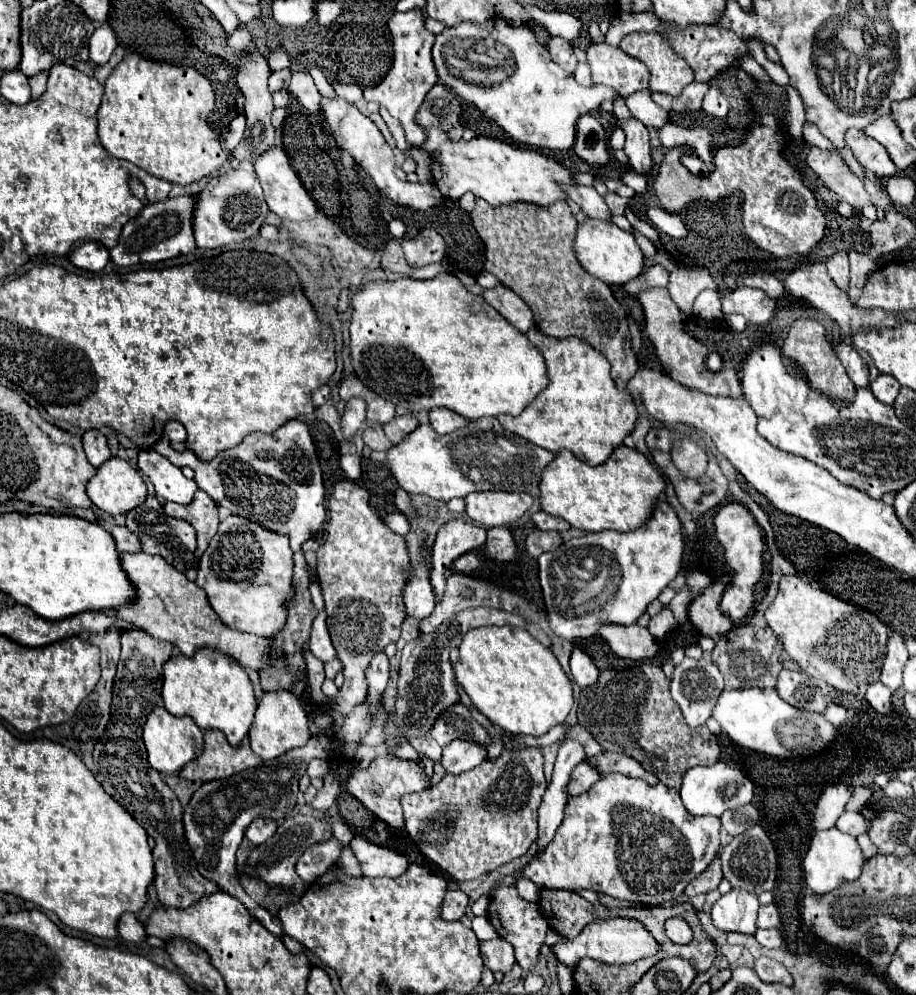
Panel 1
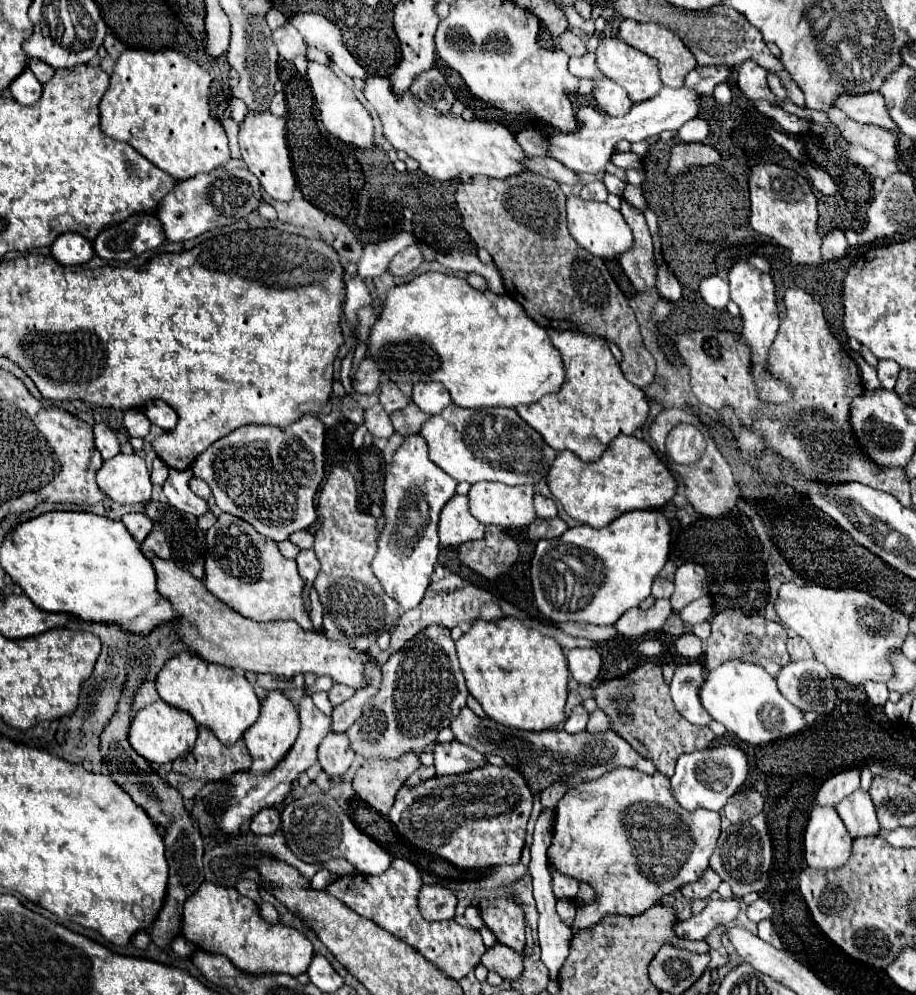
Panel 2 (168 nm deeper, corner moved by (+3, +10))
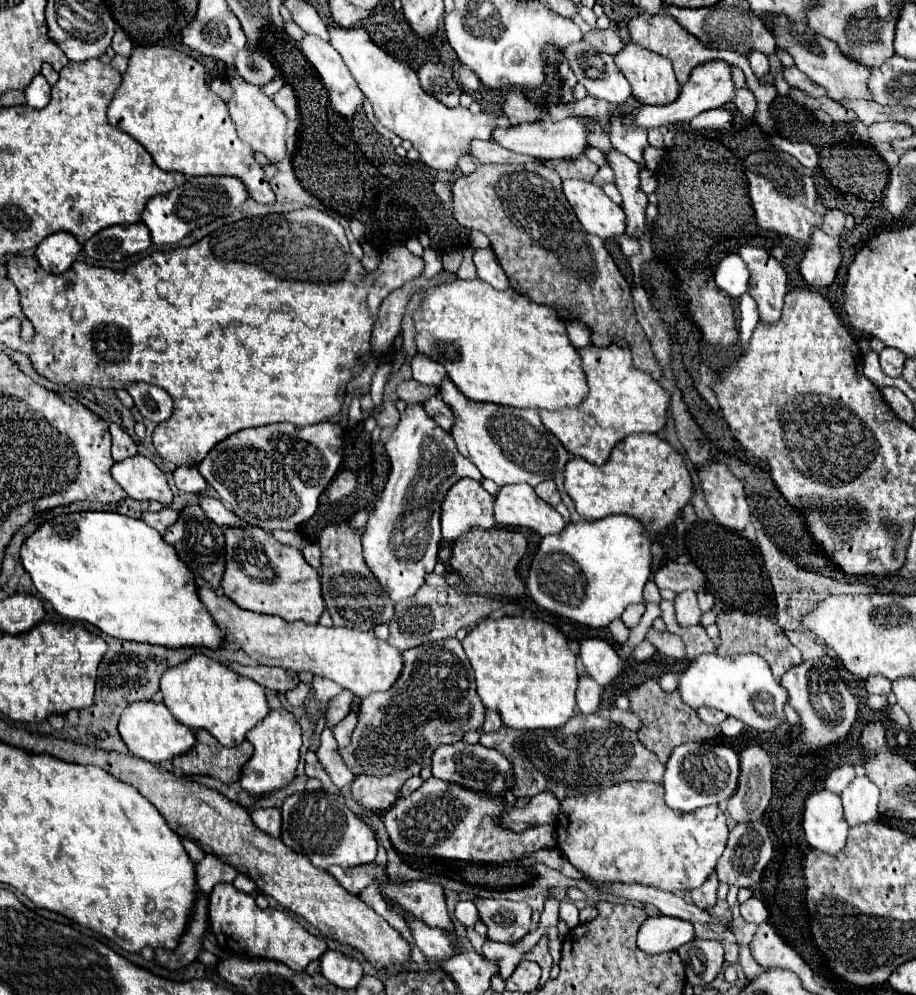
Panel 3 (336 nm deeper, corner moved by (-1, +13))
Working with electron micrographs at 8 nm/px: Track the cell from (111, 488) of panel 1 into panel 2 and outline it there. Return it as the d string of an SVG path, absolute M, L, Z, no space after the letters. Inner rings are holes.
M119 453L105 461L97 473L99 489L113 501L125 503L145 503L151 499L151 479L145 461L133 453Z

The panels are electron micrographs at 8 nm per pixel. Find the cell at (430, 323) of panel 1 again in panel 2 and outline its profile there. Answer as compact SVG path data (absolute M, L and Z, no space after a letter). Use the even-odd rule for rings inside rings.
M423 273L407 285L389 289L383 311L369 335L369 353L397 385L415 381L441 381L451 401L459 407L517 407L537 403L547 393L557 393L565 379L561 353L553 347L547 329L537 325L523 307L489 289L473 289L465 279L445 273Z

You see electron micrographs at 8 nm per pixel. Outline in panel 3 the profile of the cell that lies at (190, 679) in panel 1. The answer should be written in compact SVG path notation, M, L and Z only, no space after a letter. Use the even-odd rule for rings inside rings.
M195 654L189 662L165 670L161 678L161 694L163 702L181 724L187 728L205 728L229 748L239 746L245 740L245 734L269 714L265 692L257 682L241 678L205 654Z

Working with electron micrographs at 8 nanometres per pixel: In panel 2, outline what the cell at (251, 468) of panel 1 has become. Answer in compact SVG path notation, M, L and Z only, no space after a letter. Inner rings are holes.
M303 415L297 423L279 429L271 425L247 425L215 441L193 463L193 475L203 479L215 497L221 511L241 517L257 529L257 533L285 541L291 533L309 527L315 519L315 493L325 477L325 427L313 415Z

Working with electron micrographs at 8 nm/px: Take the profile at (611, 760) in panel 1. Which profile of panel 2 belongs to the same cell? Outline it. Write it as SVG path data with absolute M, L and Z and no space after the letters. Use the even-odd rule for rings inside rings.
M469 707L461 709L459 717L451 723L453 733L457 739L479 753L487 755L499 755L505 759L507 765L515 767L527 781L529 789L533 793L541 793L549 785L557 783L559 779L565 781L567 789L575 789L577 785L585 781L599 779L601 775L617 769L617 767L631 767L637 771L643 771L647 775L653 775L657 769L655 765L639 755L619 733L615 731L601 731L601 733L567 733L559 729L549 729L549 731L521 731L521 729L511 729L505 725L497 725L491 719L479 719Z

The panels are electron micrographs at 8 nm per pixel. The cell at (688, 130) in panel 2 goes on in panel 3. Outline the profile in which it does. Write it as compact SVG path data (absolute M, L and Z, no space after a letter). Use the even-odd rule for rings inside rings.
M715 108L709 112L701 112L691 120L693 130L705 130L705 128L727 128L731 124L731 112L725 108Z

